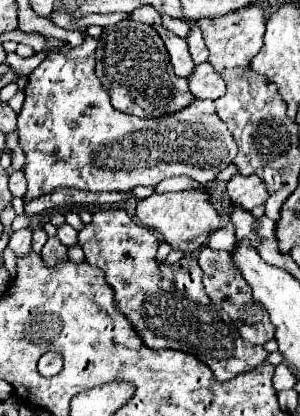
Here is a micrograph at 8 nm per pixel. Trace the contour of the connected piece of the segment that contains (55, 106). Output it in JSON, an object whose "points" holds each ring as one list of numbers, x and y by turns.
{"points":[[84,36,84,42,68,52,48,52,40,66,28,76,28,86,24,88,26,98,18,116,18,144,26,154,24,176,28,182,24,200,28,202,42,194,50,194,58,186,88,192,126,192,136,186,156,186,170,176,188,176,196,182,212,182,236,156,232,134,220,122,214,102,192,100,186,108,152,120,122,114,112,108,108,92,94,74,94,50,97,46,97,39]]}

